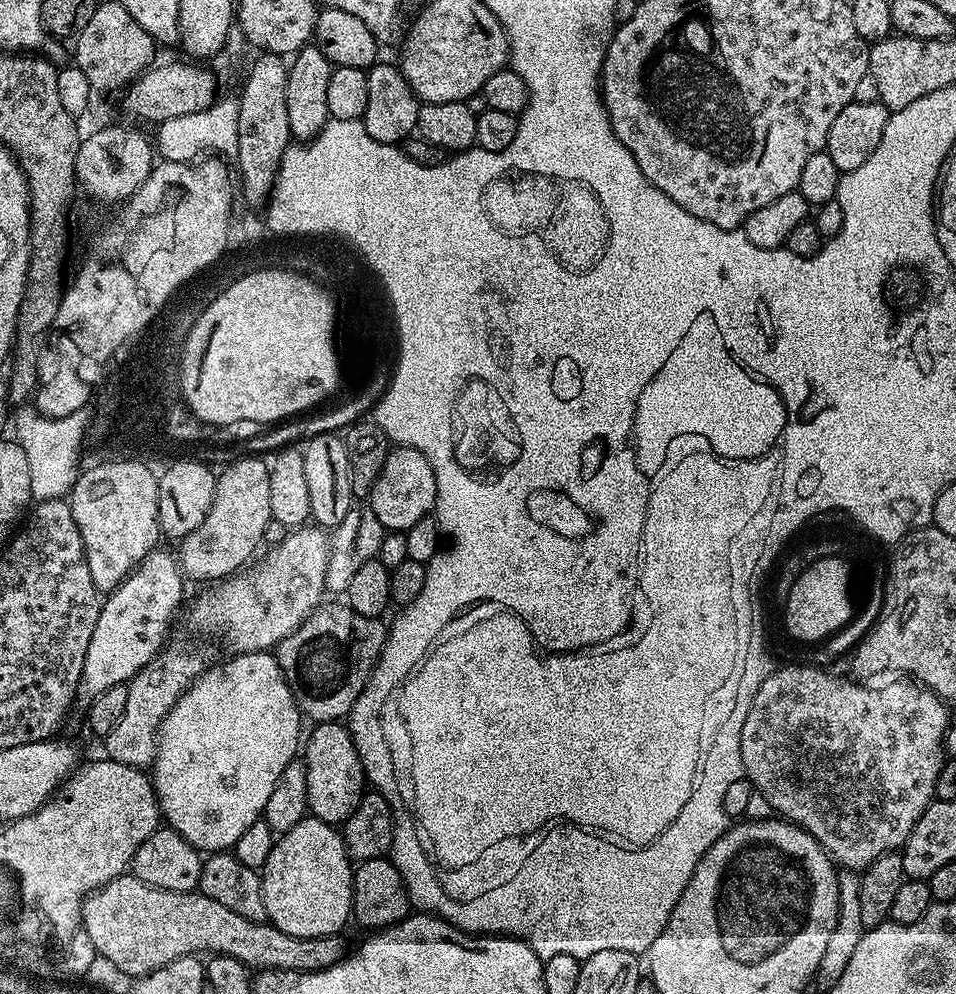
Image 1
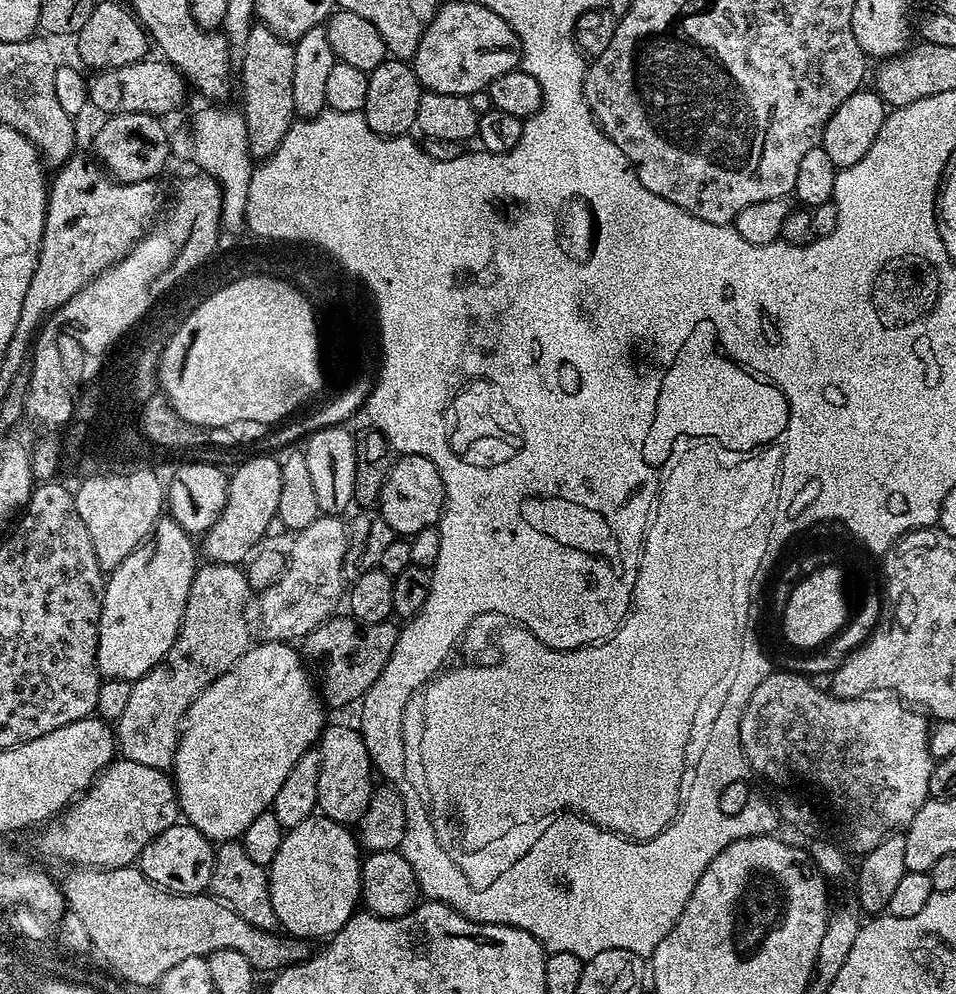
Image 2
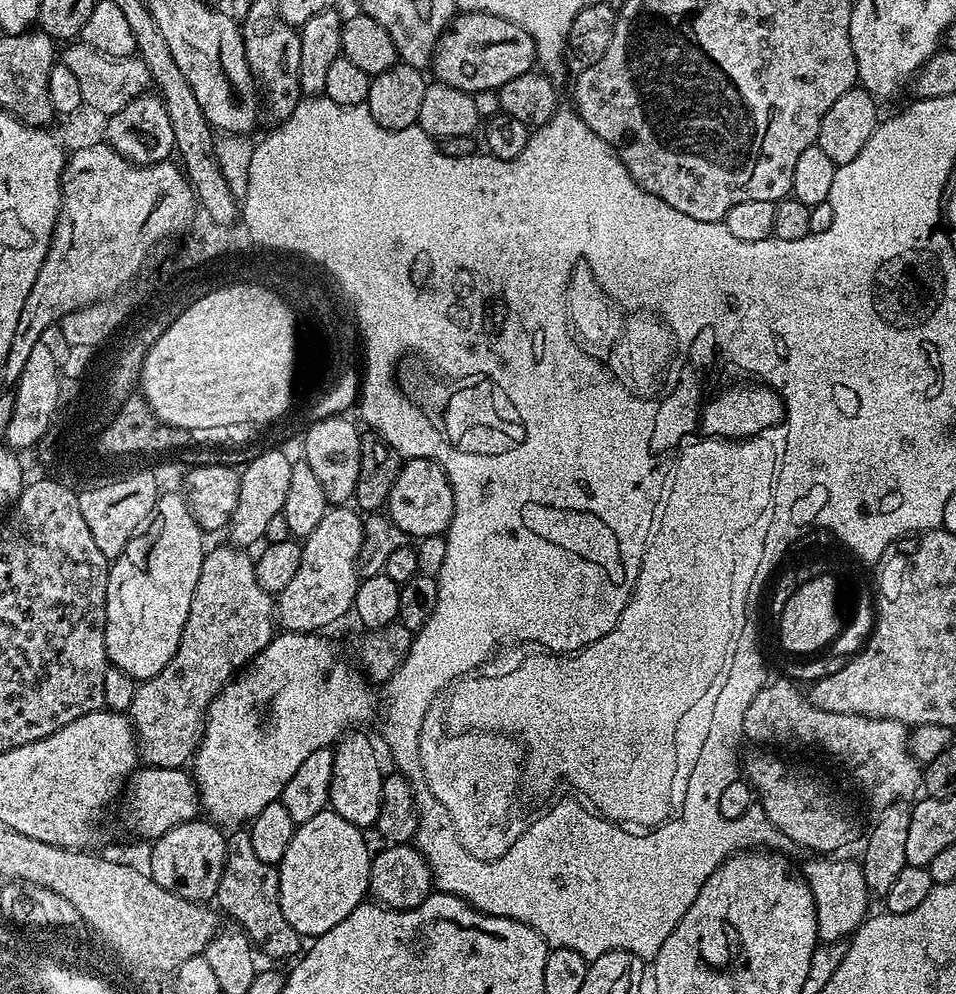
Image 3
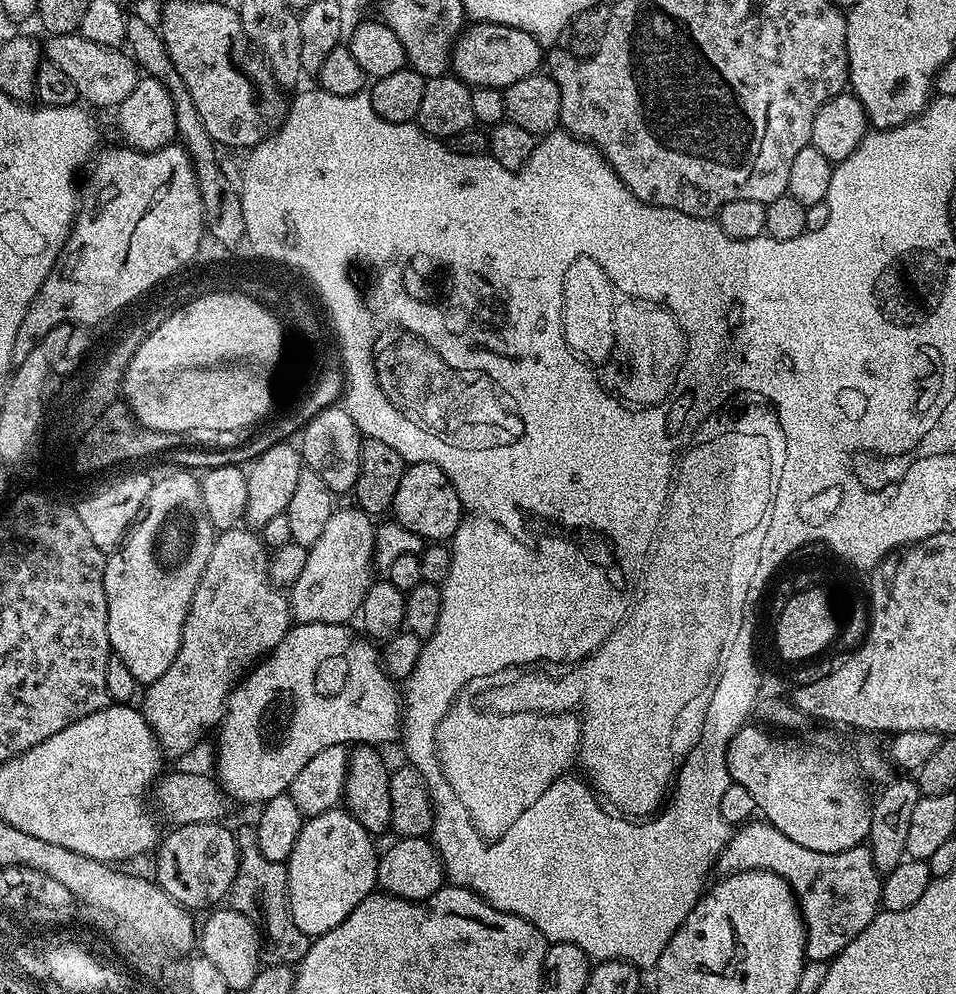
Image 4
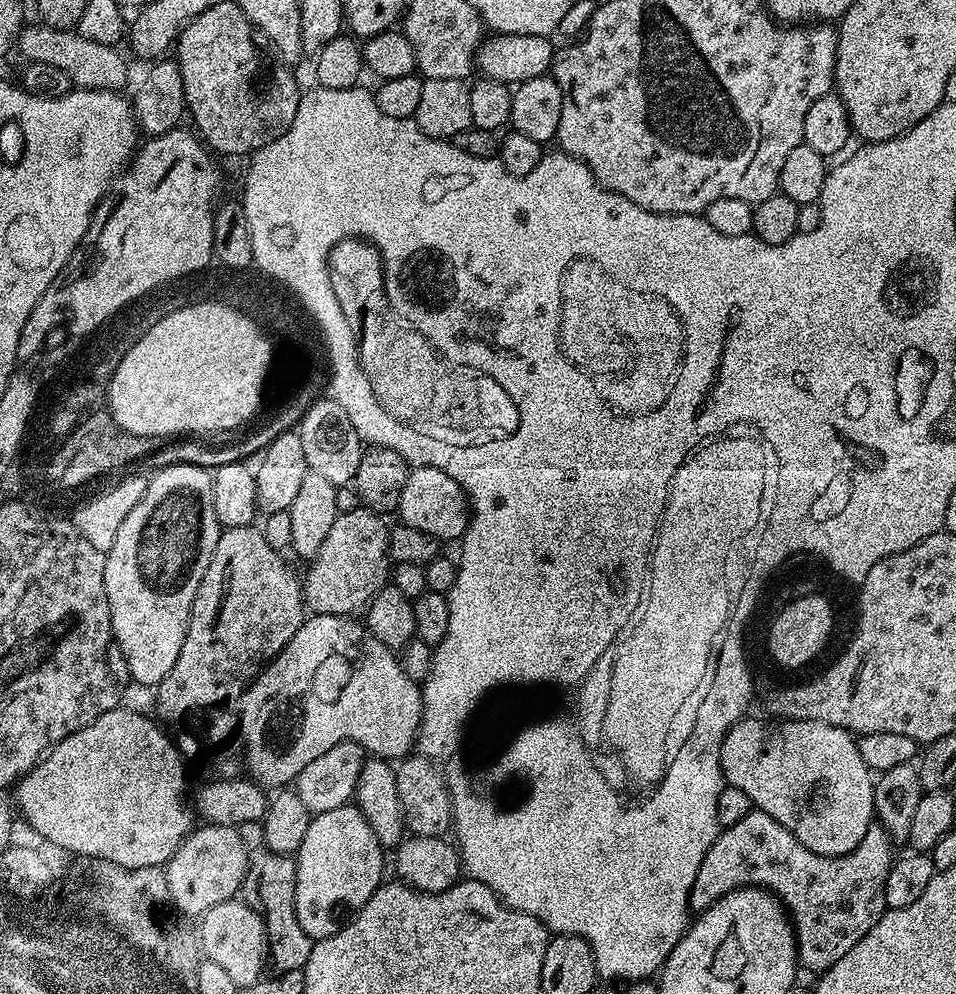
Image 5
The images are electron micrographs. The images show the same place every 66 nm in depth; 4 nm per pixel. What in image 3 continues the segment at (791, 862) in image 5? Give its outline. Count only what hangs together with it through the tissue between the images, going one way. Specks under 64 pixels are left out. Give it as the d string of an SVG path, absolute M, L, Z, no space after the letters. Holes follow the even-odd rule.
M812 858L812 861L802 869L802 875L814 894L819 939L844 942L869 915L870 893L866 886L863 867L857 861L855 864L852 860L836 859L840 858Z

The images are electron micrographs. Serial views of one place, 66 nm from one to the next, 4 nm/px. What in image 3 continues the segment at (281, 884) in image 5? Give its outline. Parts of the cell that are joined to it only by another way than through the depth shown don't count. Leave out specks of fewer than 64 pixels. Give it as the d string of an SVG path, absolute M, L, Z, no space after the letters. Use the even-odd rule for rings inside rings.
M246 830L233 832L236 833L227 837L226 862L214 897L219 911L225 917L228 915L230 919L237 920L241 924L237 925L244 935L261 953L264 951L268 956L288 956L296 951L299 953L302 938L298 930L294 930L294 926L286 922L286 914L282 914L278 890L279 867L262 862L262 858L258 858L258 853L250 843L250 834Z

